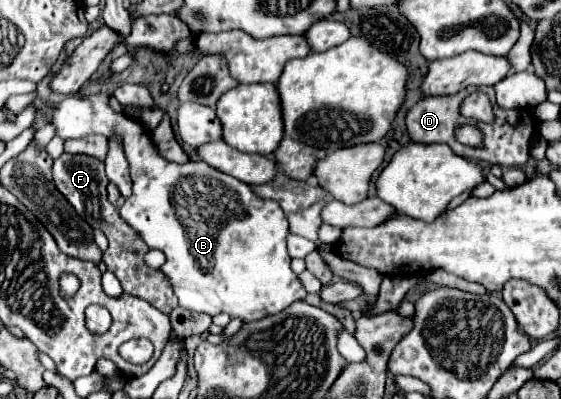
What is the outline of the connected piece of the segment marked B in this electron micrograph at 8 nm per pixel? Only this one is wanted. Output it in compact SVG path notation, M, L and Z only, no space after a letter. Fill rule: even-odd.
M95 94L91 98L67 96L57 106L45 104L41 98L37 98L35 106L39 112L43 112L47 122L55 124L57 136L61 136L63 140L85 138L89 134L101 134L107 140L119 140L129 162L129 174L133 182L133 194L119 208L119 214L125 218L125 222L131 222L131 226L141 234L149 248L165 252L167 262L161 266L161 270L173 284L181 308L203 312L209 316L225 312L231 318L243 318L245 322L251 322L261 320L269 314L277 314L285 310L285 306L307 296L299 276L291 270L291 258L285 244L289 224L285 212L277 202L259 198L257 194L253 194L251 186L225 172L219 172L203 160L177 164L163 158L151 138L151 132L135 118L115 112L109 106L109 96L105 94Z

